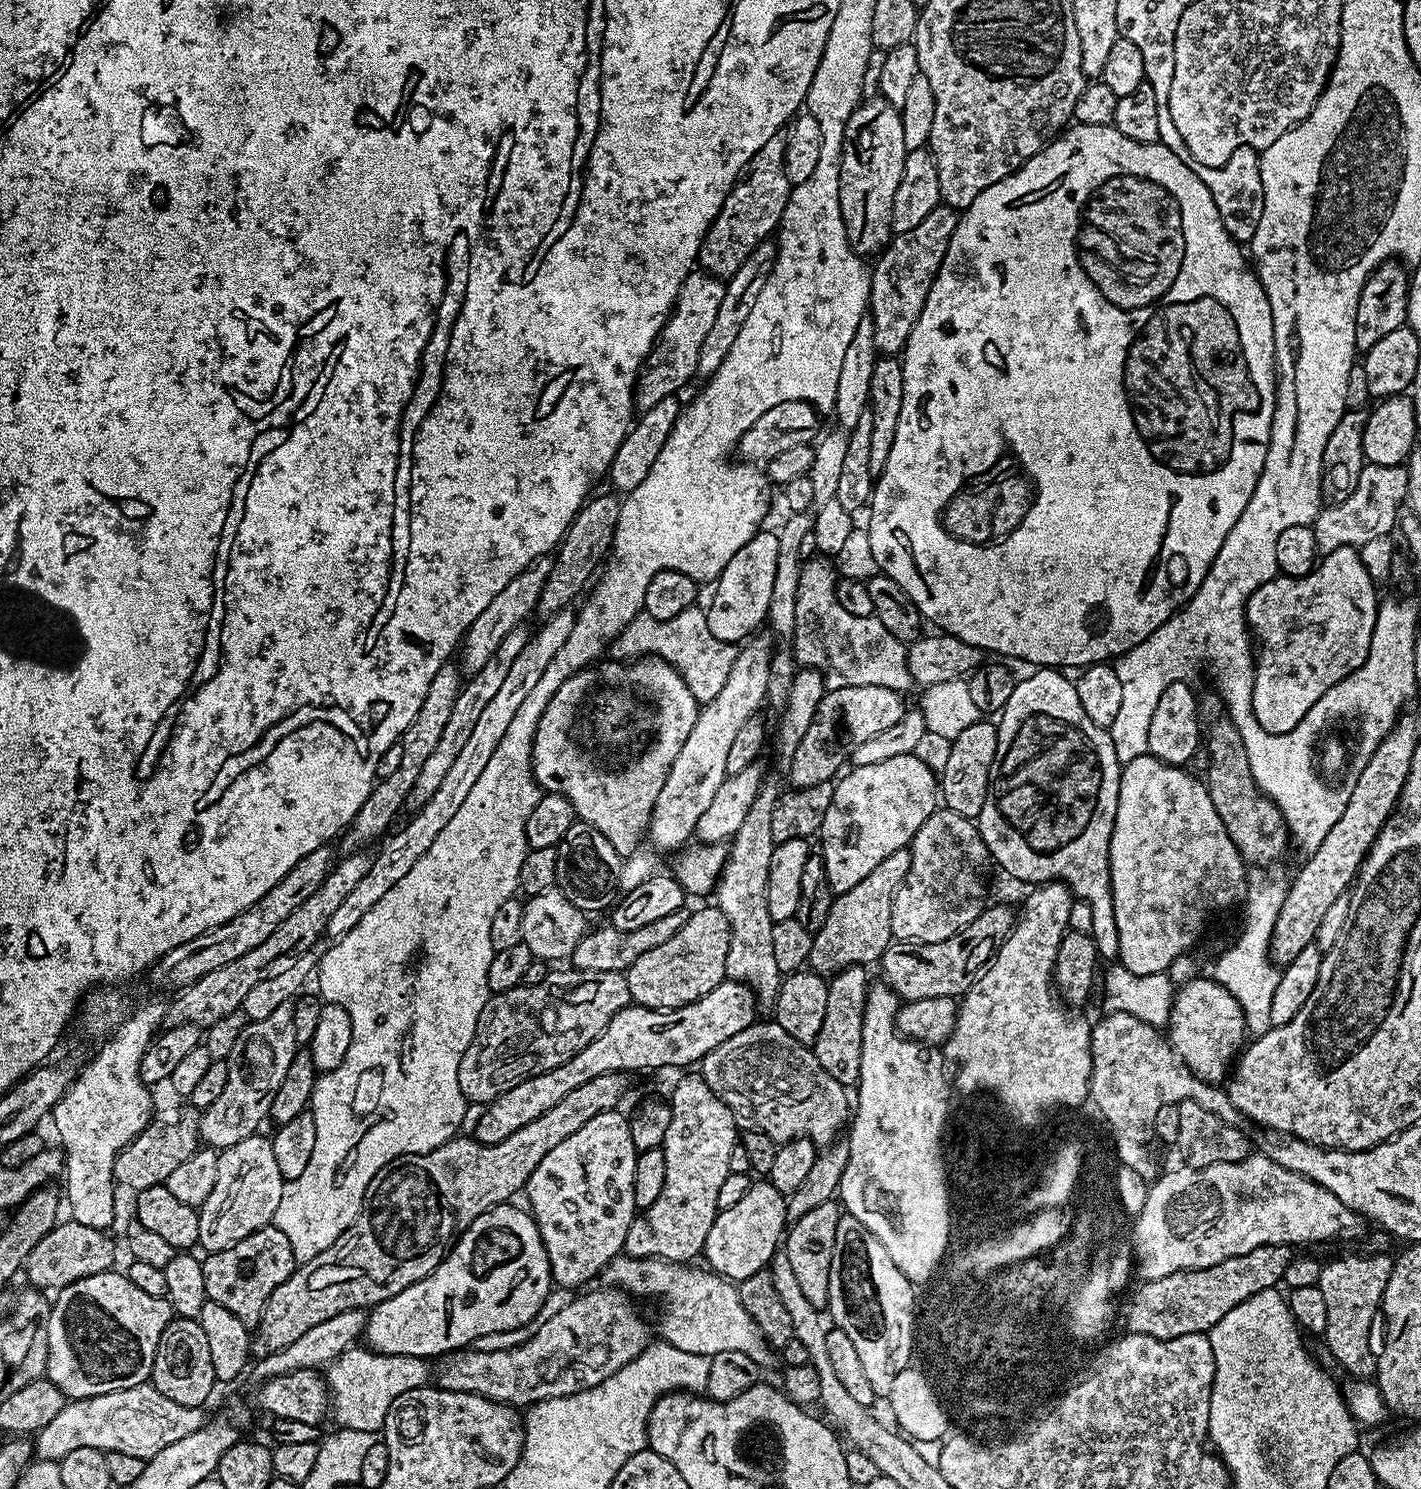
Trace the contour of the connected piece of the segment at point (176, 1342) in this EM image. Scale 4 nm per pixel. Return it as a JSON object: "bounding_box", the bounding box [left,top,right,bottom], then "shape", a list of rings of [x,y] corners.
{"bounding_box":[150,1318,218,1407],"shape":[[[173,1318],[158,1338],[158,1350],[154,1354],[154,1366],[150,1383],[179,1406],[201,1407],[207,1405],[212,1396],[212,1387],[218,1384],[214,1374],[214,1362],[210,1358],[210,1345],[202,1331],[199,1319],[182,1320]]]}

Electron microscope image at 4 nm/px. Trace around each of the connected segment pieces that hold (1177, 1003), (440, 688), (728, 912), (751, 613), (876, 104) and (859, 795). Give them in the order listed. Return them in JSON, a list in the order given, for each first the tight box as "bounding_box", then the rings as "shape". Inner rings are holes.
[{"bounding_box":[1166,978,1248,1085],"shape":[[[1197,978],[1188,984],[1179,985],[1178,995],[1172,1001],[1172,1013],[1168,1016],[1166,1035],[1172,1049],[1183,1057],[1189,1055],[1188,1036],[1192,1039],[1190,1067],[1199,1080],[1219,1085],[1229,1075],[1234,1061],[1241,1055],[1246,1044],[1244,1036],[1246,1037],[1247,1032],[1248,1024],[1244,1020],[1242,1006],[1238,1006],[1230,990],[1226,990],[1211,978]],[[1188,1004],[1192,1007],[1192,1025],[1189,1028]]]},{"bounding_box":[342,663,462,853],"shape":[[[455,663],[444,664],[438,670],[438,674],[434,674],[434,682],[430,682],[430,690],[426,690],[426,698],[422,702],[418,714],[414,714],[414,722],[410,722],[410,726],[406,726],[406,730],[399,738],[398,743],[402,746],[402,759],[398,761],[398,767],[395,768],[394,774],[390,774],[390,778],[385,780],[377,780],[373,784],[371,794],[366,798],[366,802],[362,802],[358,814],[343,833],[342,841],[344,840],[345,849],[343,851],[345,853],[367,849],[369,847],[367,844],[375,836],[383,837],[393,827],[391,824],[395,822],[396,815],[400,811],[402,813],[405,811],[408,795],[414,787],[418,773],[422,771],[422,765],[432,751],[438,747],[438,741],[442,738],[446,722],[450,718],[450,714],[454,714],[454,702],[458,698],[461,687],[462,673]]]},{"bounding_box":[714,780,782,1009],"shape":[[[771,780],[762,783],[754,798],[744,822],[731,838],[726,862],[717,877],[714,888],[716,907],[722,911],[729,922],[731,932],[728,954],[725,962],[726,978],[742,981],[755,993],[757,1003],[771,1009],[780,992],[782,974],[775,965],[773,926],[767,905],[767,885],[770,861],[775,844],[771,833],[771,815],[780,793]]]},{"bounding_box":[706,530,777,646],"shape":[[[761,530],[746,542],[746,546],[742,546],[742,550],[738,550],[738,554],[734,554],[734,558],[730,558],[730,562],[726,562],[726,570],[722,570],[714,584],[716,593],[712,596],[712,605],[706,608],[710,634],[723,644],[736,646],[747,641],[759,629],[756,627],[767,621],[774,574],[777,573],[777,553],[777,533]]]},{"bounding_box":[840,98,910,258],"shape":[[[883,98],[865,99],[846,122],[844,131],[844,149],[840,159],[840,209],[842,222],[846,226],[846,238],[850,246],[861,258],[875,257],[888,247],[892,239],[892,211],[894,194],[898,191],[898,182],[902,182],[902,166],[910,149],[902,138],[900,109]]]},{"bounding_box":[818,754,938,894],"shape":[[[898,754],[896,758],[886,758],[886,762],[878,762],[874,766],[852,768],[842,776],[835,781],[834,798],[818,833],[826,878],[836,894],[858,886],[858,882],[862,882],[862,878],[866,878],[874,866],[878,866],[878,862],[890,858],[890,854],[898,850],[908,848],[918,826],[922,826],[922,822],[926,822],[926,818],[930,818],[930,814],[938,807],[937,773],[932,773],[931,766],[920,754]]]}]

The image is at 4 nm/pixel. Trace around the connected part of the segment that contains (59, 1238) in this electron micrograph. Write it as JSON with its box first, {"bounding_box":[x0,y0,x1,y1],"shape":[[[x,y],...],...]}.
{"bounding_box":[22,1218,116,1290],"shape":[[[71,1218],[57,1223],[55,1228],[30,1250],[22,1272],[33,1289],[52,1288],[59,1290],[78,1282],[82,1278],[90,1278],[94,1274],[102,1274],[113,1267],[116,1260],[116,1244],[108,1237],[109,1233],[102,1228],[82,1226],[82,1222]]]}

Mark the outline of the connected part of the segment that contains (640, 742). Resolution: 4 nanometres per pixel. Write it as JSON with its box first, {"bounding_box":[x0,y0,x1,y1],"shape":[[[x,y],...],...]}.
{"bounding_box":[532,656,690,858],"shape":[[[642,656],[631,662],[609,659],[608,664],[604,663],[597,662],[583,668],[581,672],[574,673],[570,678],[566,678],[566,682],[562,682],[562,686],[558,686],[558,690],[550,698],[532,739],[532,774],[536,778],[536,783],[545,793],[559,792],[563,794],[574,806],[577,817],[583,823],[594,826],[603,834],[606,842],[610,842],[610,846],[614,846],[614,850],[618,850],[618,854],[622,858],[627,858],[641,847],[640,839],[642,841],[645,839],[648,821],[652,819],[654,802],[658,798],[658,790],[662,790],[662,782],[666,782],[664,768],[670,770],[670,766],[674,762],[672,752],[668,752],[668,748],[664,748],[664,752],[656,752],[656,732],[668,732],[668,736],[672,736],[672,732],[676,732],[676,696],[688,696],[690,690],[682,677],[665,660],[660,660],[656,656]]]}

